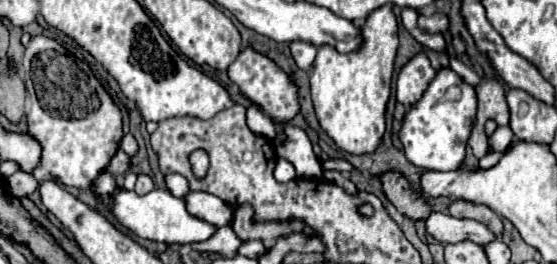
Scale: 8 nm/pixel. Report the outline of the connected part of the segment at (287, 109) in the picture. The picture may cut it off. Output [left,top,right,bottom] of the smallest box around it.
[229,48,299,132]

